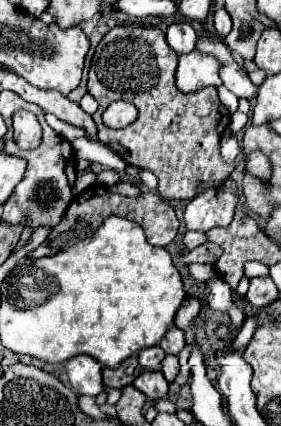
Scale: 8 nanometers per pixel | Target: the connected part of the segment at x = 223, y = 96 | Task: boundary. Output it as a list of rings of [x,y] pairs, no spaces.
[[[219,86],[217,92],[219,92],[219,100],[221,100],[221,104],[223,104],[227,110],[231,110],[231,114],[233,114],[233,112],[237,110],[237,96],[231,94],[225,86]]]

